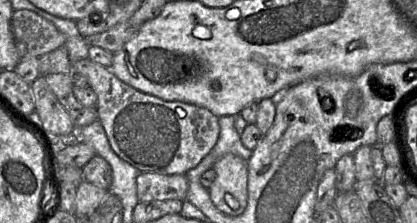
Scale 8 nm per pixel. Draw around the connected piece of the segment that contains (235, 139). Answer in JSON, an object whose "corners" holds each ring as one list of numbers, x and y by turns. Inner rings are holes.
{"corners":[[234,116,219,117,220,134,216,145,210,153,193,169,186,174,196,175,196,186,200,178,207,170,212,169,214,164,226,154,234,154,245,161,251,158,253,151,247,149,242,141,241,135,235,129]]}

